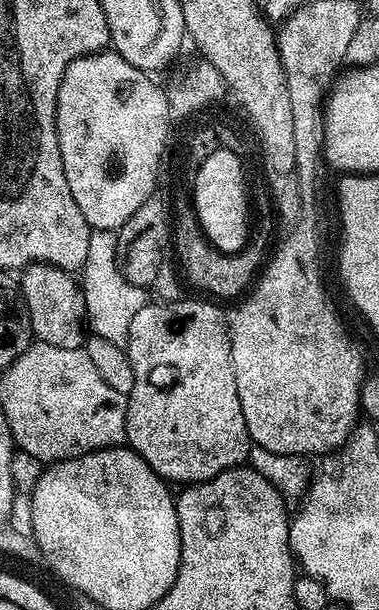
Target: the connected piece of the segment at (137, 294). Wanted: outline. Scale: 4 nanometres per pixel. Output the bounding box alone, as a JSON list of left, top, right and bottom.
[81,230,149,344]

